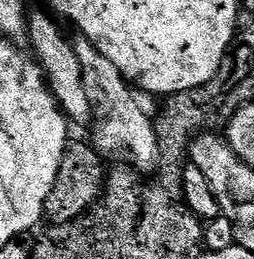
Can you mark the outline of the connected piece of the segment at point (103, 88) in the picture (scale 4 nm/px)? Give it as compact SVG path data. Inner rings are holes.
M78 37L73 42L73 48L83 70L87 96L93 101L95 125L92 127L92 145L102 155L110 154L111 157L117 158L113 160L124 160L138 172L156 171L161 160L157 127L154 119L148 118L144 108L137 103L138 95L131 89L130 83L125 81L119 68L115 68L115 64L111 64L111 60L107 60L107 56L103 56L103 52L95 49L85 38Z

